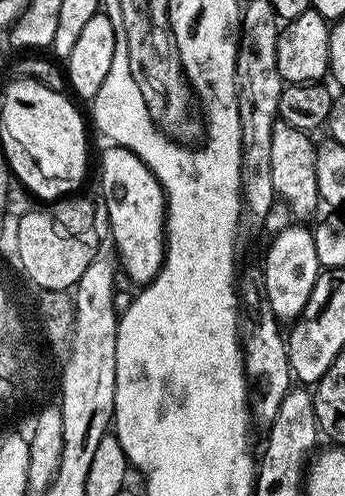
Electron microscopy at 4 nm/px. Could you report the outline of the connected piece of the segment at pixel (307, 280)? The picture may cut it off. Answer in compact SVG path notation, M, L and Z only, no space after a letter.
M289 226L283 228L280 232L275 233L273 240L276 241L269 246L268 253L265 254L264 261L262 261L264 295L267 296L277 320L292 322L306 306L306 302L310 298L310 290L314 290L316 276L322 271L322 263L320 264L322 252L311 227Z

